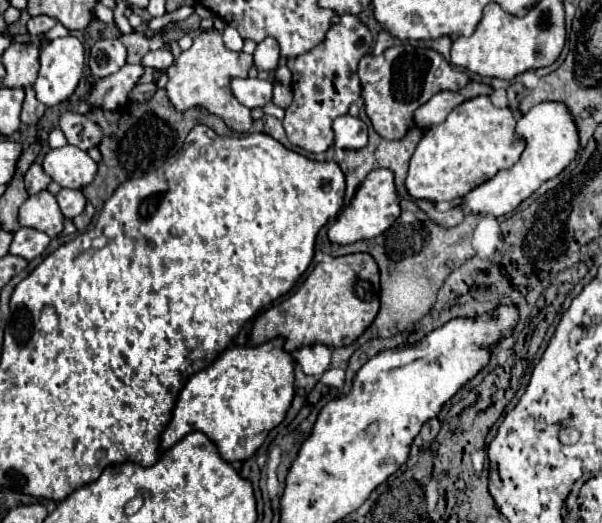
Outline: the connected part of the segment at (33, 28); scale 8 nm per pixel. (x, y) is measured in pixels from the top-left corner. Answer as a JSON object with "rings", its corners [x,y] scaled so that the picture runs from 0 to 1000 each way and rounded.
{"rings":[[[53,31],[53,34],[47,38],[43,54],[47,54],[47,65],[50,65],[50,69],[63,69],[63,65],[80,61],[90,46],[93,46],[93,38],[83,34],[83,31]]]}

